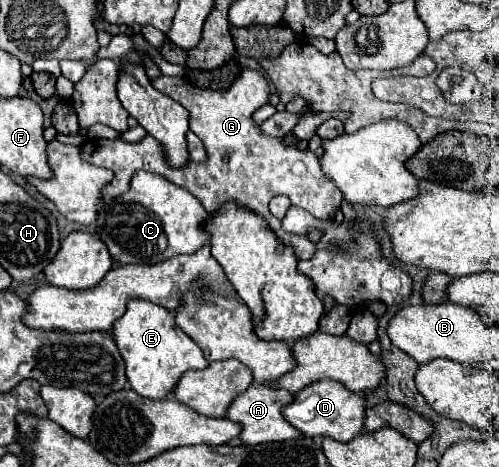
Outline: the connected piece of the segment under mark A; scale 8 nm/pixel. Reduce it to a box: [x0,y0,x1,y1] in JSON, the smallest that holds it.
[224,384,300,444]

